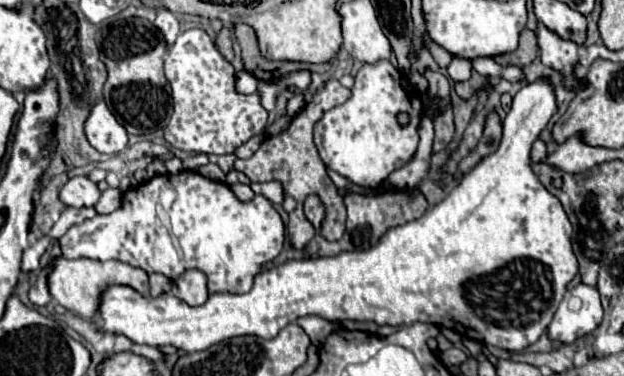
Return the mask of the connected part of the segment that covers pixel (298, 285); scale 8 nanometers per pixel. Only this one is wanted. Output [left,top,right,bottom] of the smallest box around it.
[97,76,577,352]

